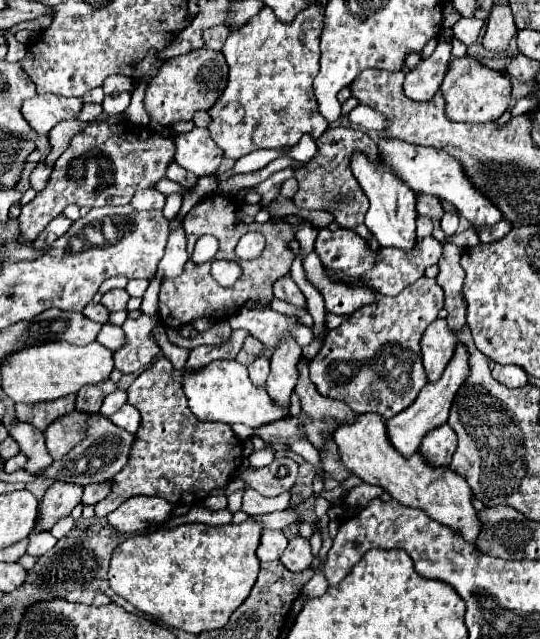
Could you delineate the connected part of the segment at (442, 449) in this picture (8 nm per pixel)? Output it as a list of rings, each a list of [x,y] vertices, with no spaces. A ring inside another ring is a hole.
[[[444,424],[440,426],[440,430],[432,430],[432,434],[424,438],[420,446],[420,456],[430,466],[444,468],[450,464],[454,450],[456,450],[456,434],[448,424]]]

